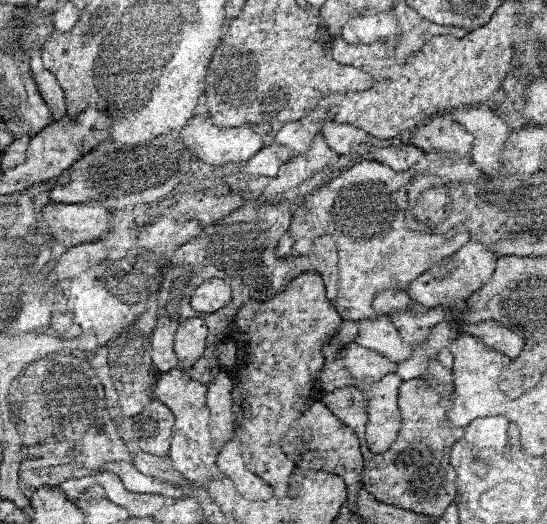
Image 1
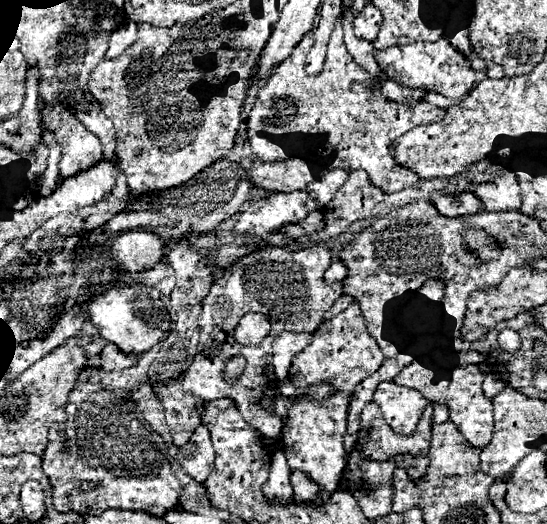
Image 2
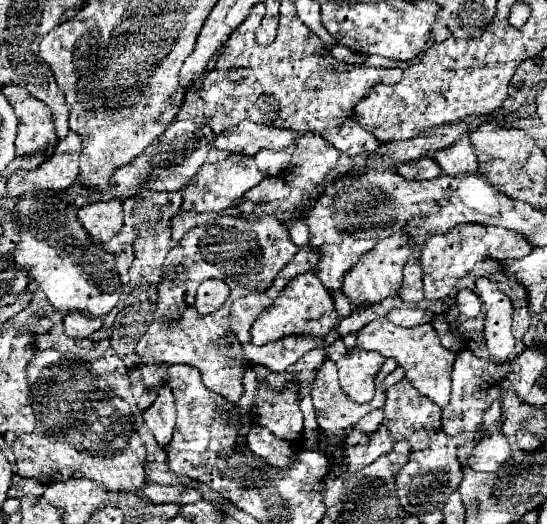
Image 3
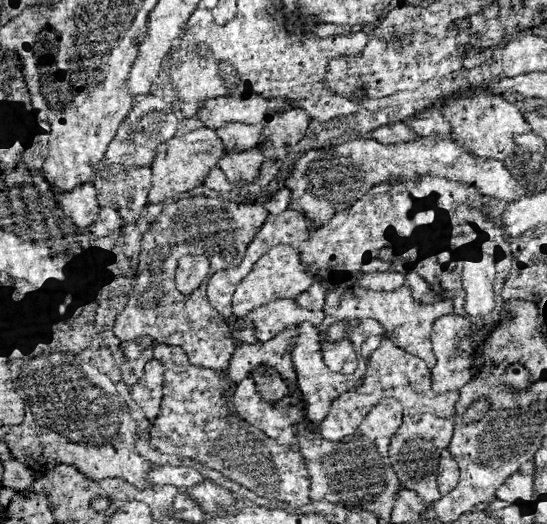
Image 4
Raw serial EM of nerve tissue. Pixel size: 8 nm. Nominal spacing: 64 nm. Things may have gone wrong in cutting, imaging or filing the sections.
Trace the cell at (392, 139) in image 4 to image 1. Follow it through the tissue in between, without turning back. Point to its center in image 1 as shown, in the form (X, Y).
(403, 157)

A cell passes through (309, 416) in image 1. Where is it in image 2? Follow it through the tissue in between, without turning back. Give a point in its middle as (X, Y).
(371, 482)

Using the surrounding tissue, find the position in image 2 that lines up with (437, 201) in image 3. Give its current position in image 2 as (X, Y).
(481, 241)

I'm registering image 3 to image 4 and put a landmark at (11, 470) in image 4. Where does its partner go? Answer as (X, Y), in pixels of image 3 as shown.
(19, 480)

